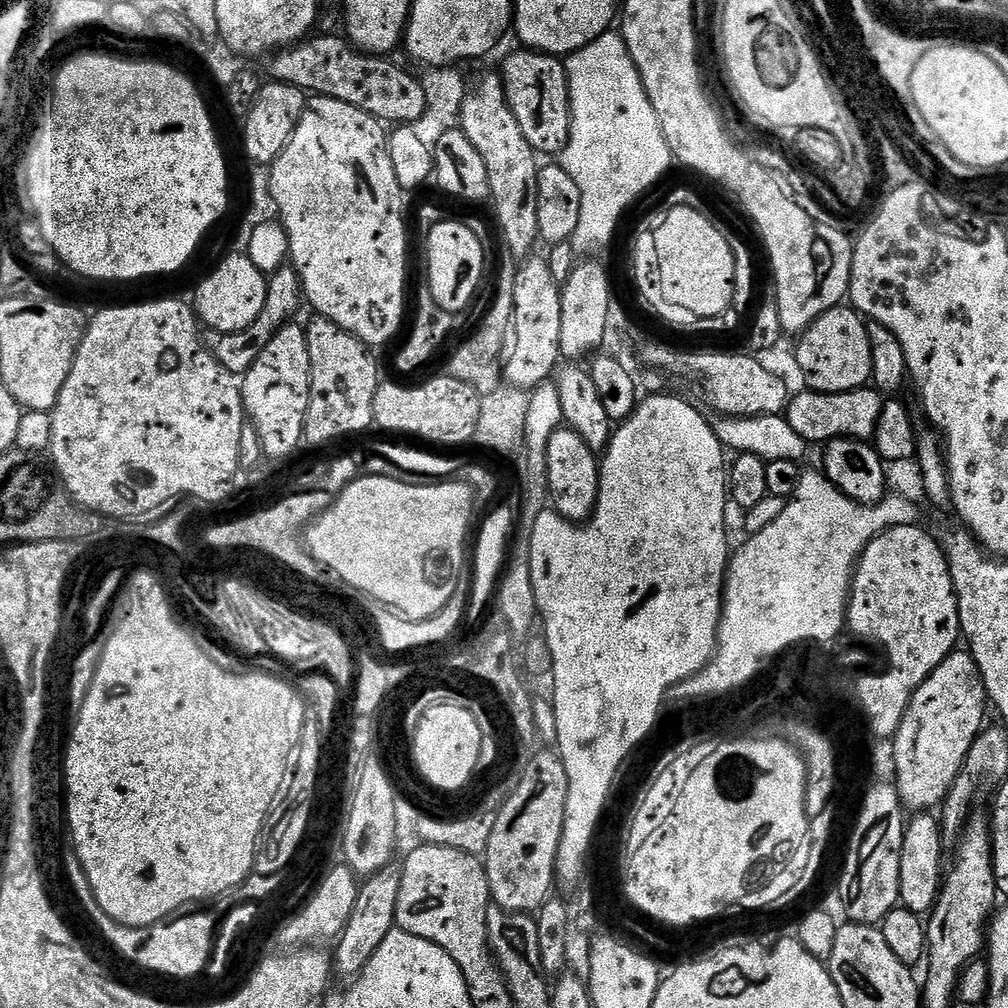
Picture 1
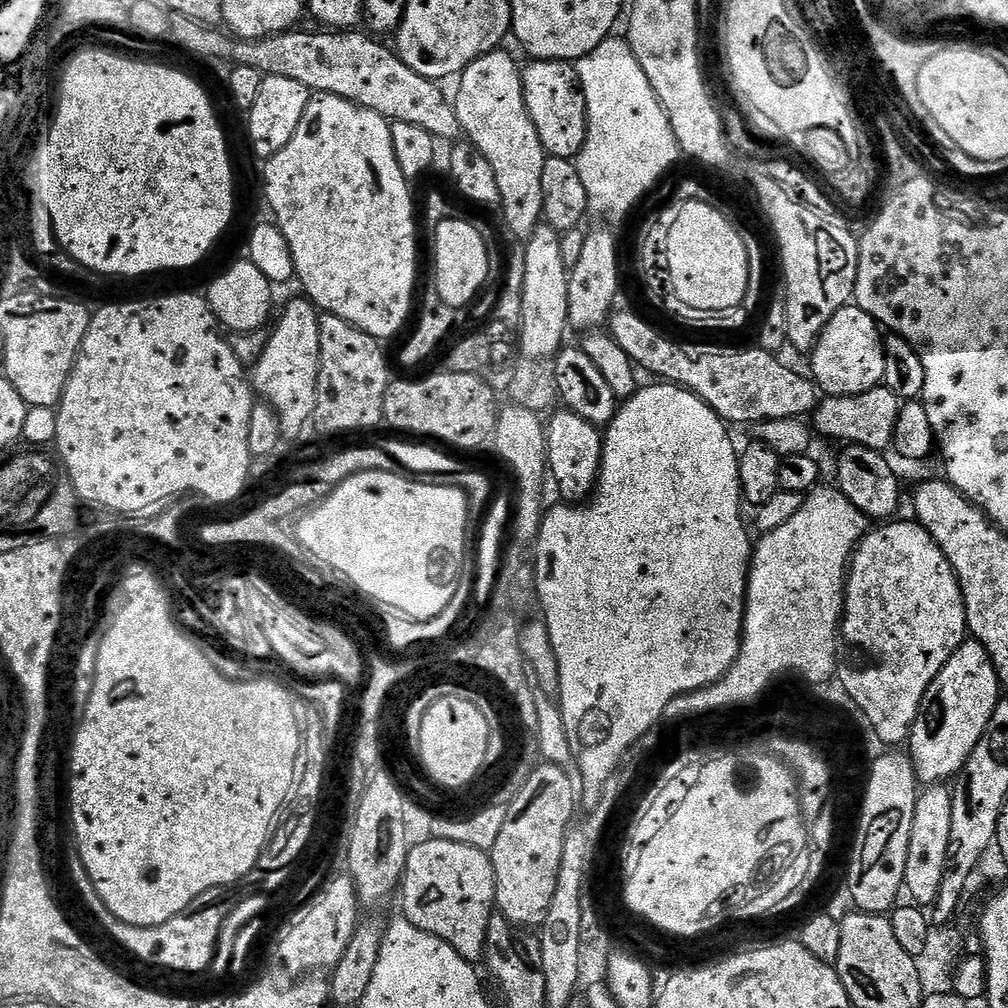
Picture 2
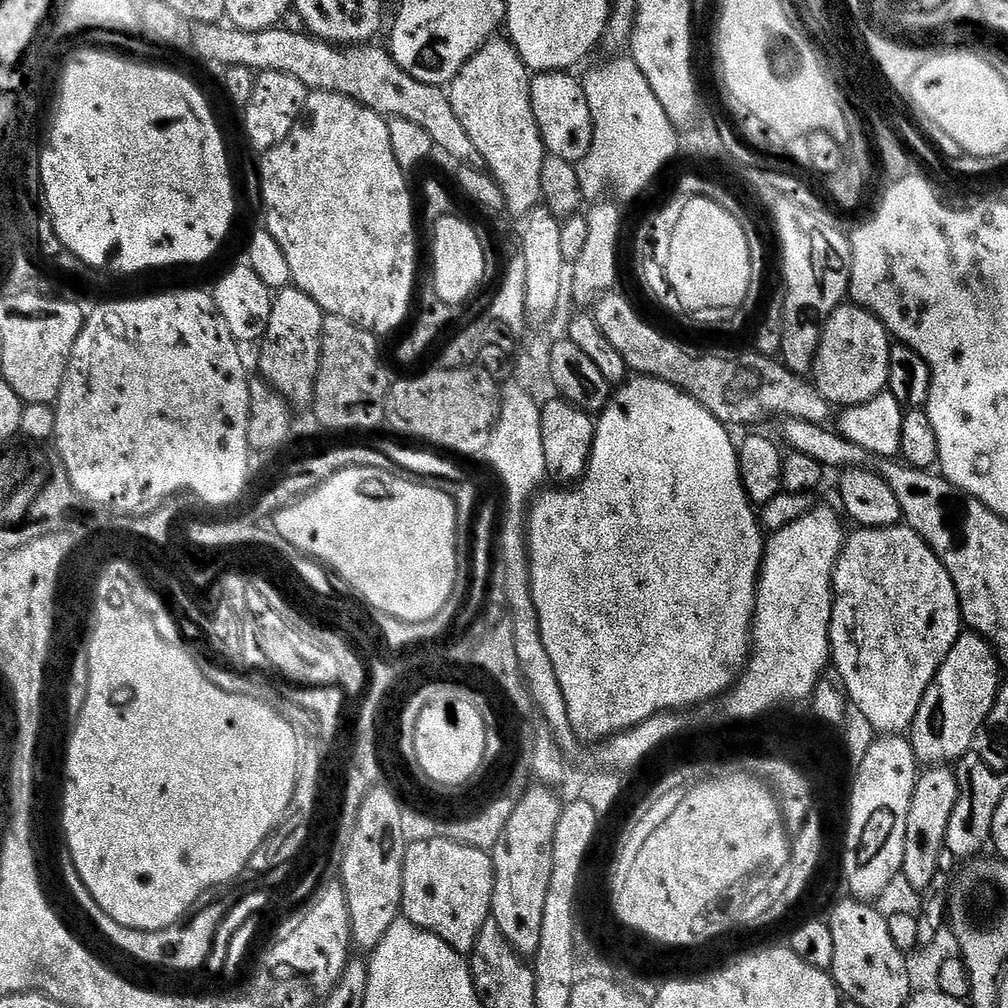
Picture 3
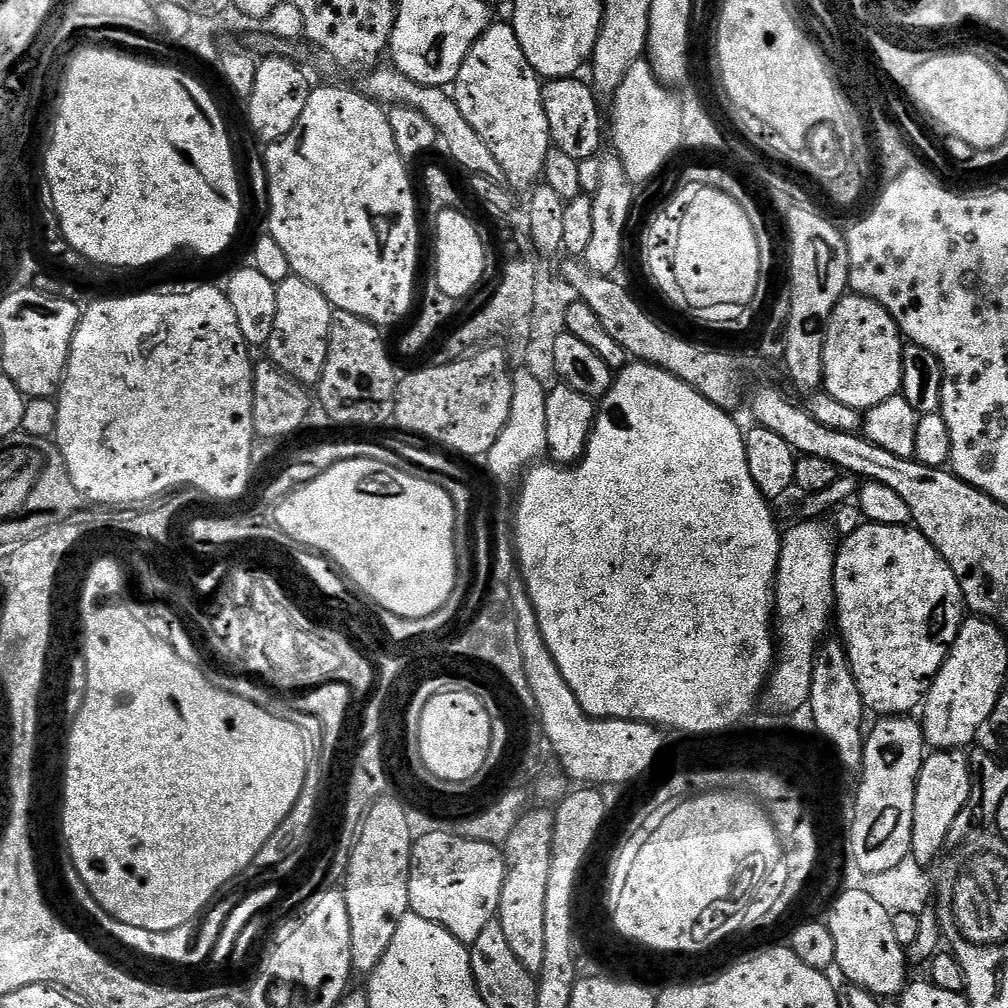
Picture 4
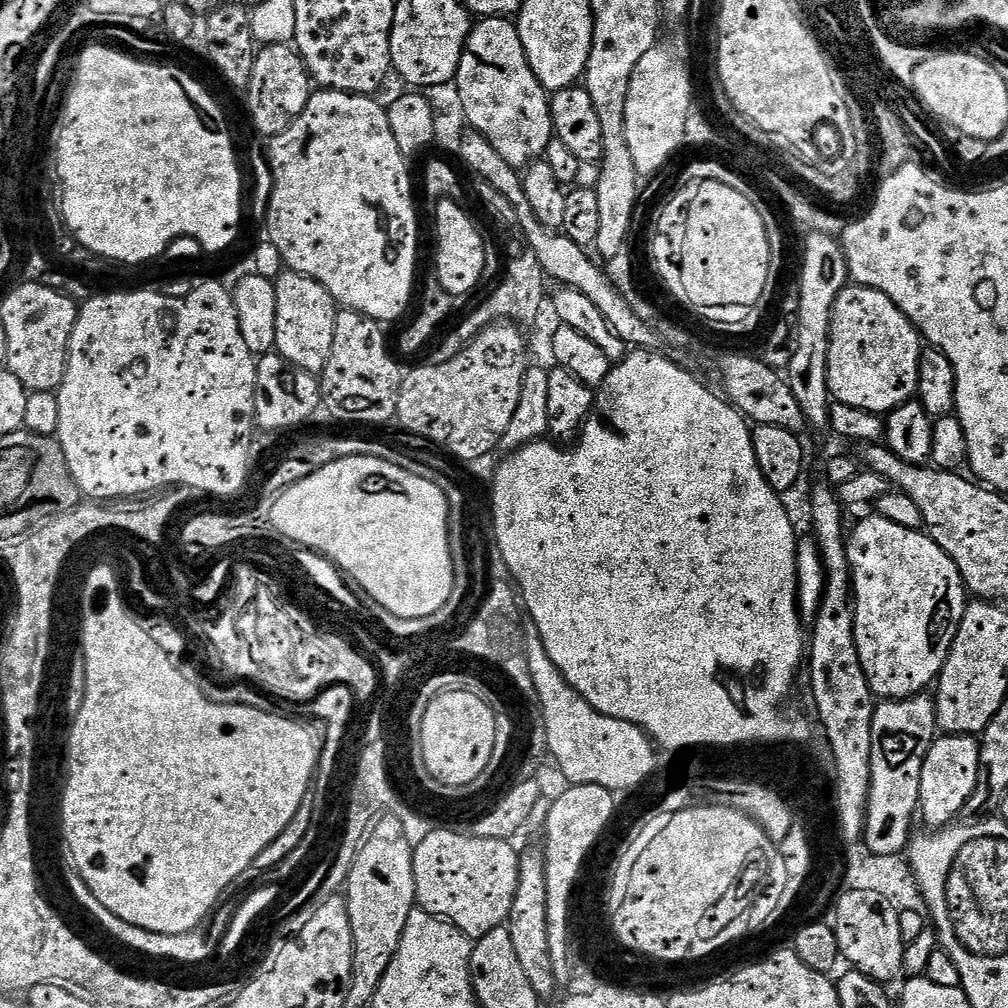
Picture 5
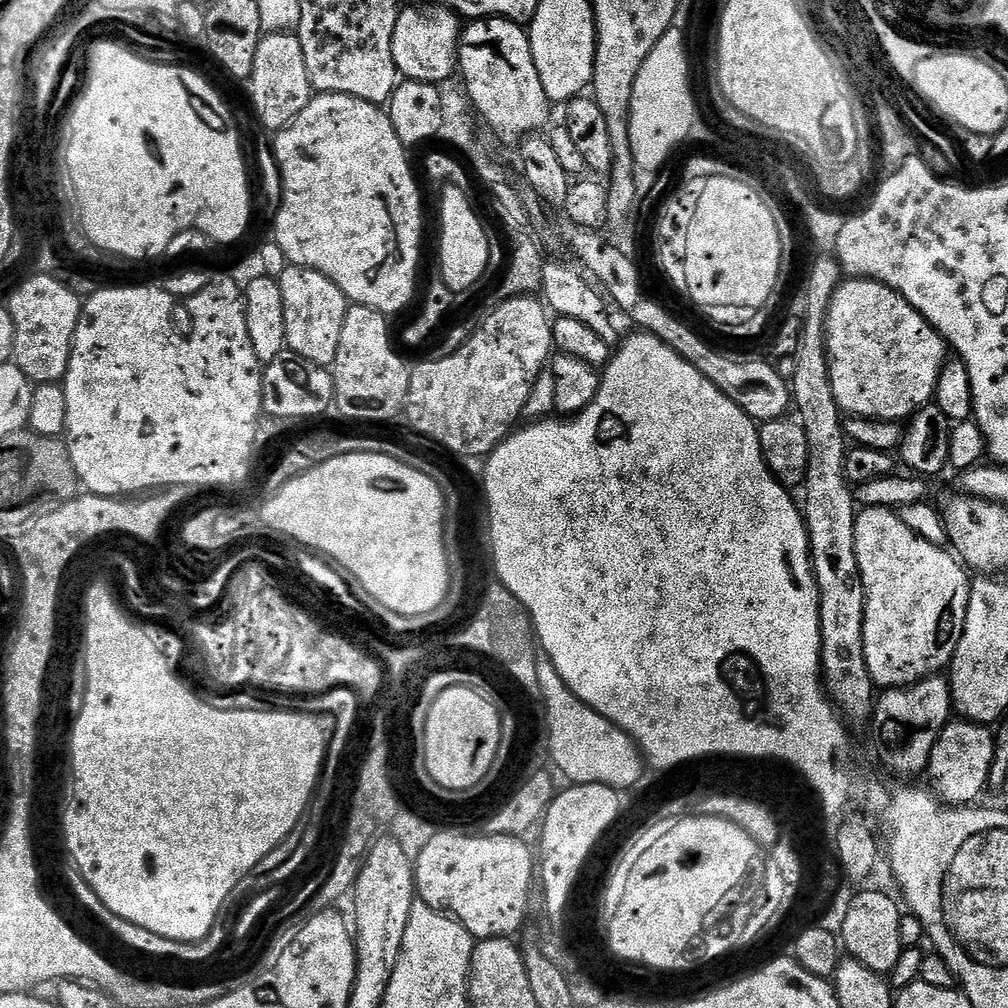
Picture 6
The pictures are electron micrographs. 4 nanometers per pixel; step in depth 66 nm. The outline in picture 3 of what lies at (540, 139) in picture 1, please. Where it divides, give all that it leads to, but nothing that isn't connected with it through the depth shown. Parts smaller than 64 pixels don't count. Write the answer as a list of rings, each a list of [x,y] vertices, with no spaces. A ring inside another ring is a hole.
[[[571,71],[535,73],[530,86],[530,102],[538,130],[542,134],[545,153],[577,165],[582,158],[586,158],[586,154],[590,154],[592,115],[583,83],[579,79],[575,80],[572,75]]]

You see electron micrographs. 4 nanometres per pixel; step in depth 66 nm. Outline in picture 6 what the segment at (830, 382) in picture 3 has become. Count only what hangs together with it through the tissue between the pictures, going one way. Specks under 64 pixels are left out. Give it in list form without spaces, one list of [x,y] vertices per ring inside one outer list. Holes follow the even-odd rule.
[[[848,278],[837,286],[824,322],[824,341],[828,347],[830,382],[841,413],[904,422],[920,408],[933,403],[940,372],[946,363],[944,339],[914,306],[882,282]]]

